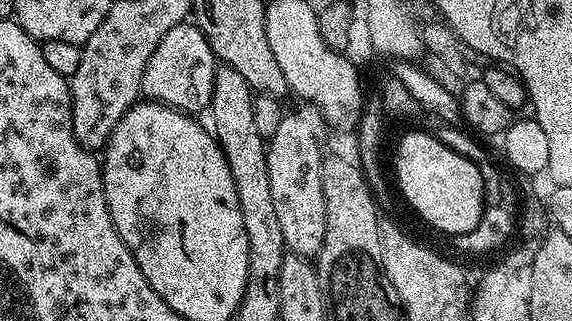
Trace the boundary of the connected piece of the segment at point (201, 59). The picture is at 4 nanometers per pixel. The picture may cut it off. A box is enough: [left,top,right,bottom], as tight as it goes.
[141,23,218,113]

